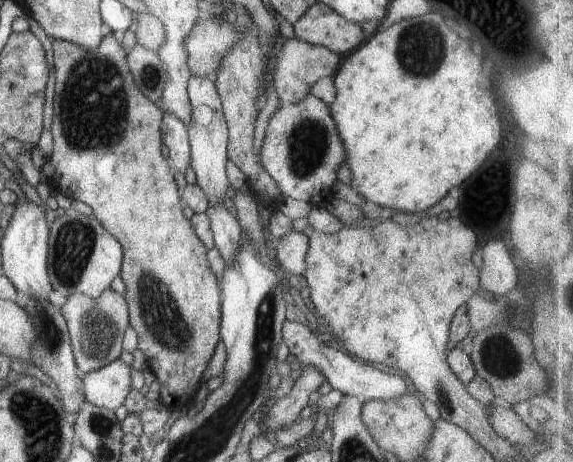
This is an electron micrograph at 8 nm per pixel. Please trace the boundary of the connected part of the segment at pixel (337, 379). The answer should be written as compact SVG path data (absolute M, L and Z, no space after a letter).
M285 320L281 331L282 342L289 350L290 359L296 359L300 365L313 365L315 369L319 369L319 373L327 379L331 388L343 395L353 396L363 403L368 400L389 401L389 399L397 399L411 390L410 384L405 379L397 375L383 373L383 371L375 369L374 366L369 367L361 361L353 361L342 349L317 341L317 335L305 325Z

